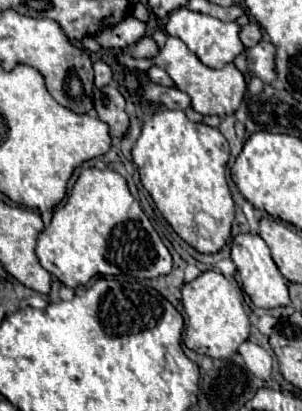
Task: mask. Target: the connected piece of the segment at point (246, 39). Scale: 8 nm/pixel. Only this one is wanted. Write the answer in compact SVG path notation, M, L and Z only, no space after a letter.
M248 22L246 26L242 26L242 30L240 30L240 40L242 40L242 44L244 44L246 48L258 44L260 38L262 38L262 30L260 30L260 26L258 26L256 22Z

